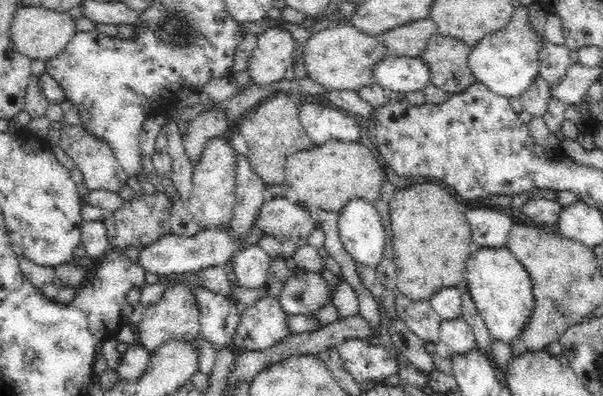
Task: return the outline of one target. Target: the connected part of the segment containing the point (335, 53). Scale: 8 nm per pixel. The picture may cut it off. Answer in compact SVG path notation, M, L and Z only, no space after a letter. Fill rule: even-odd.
M335 25L313 32L305 46L301 47L307 78L311 78L326 89L355 91L371 84L373 67L388 54L381 39L369 36L350 25Z

